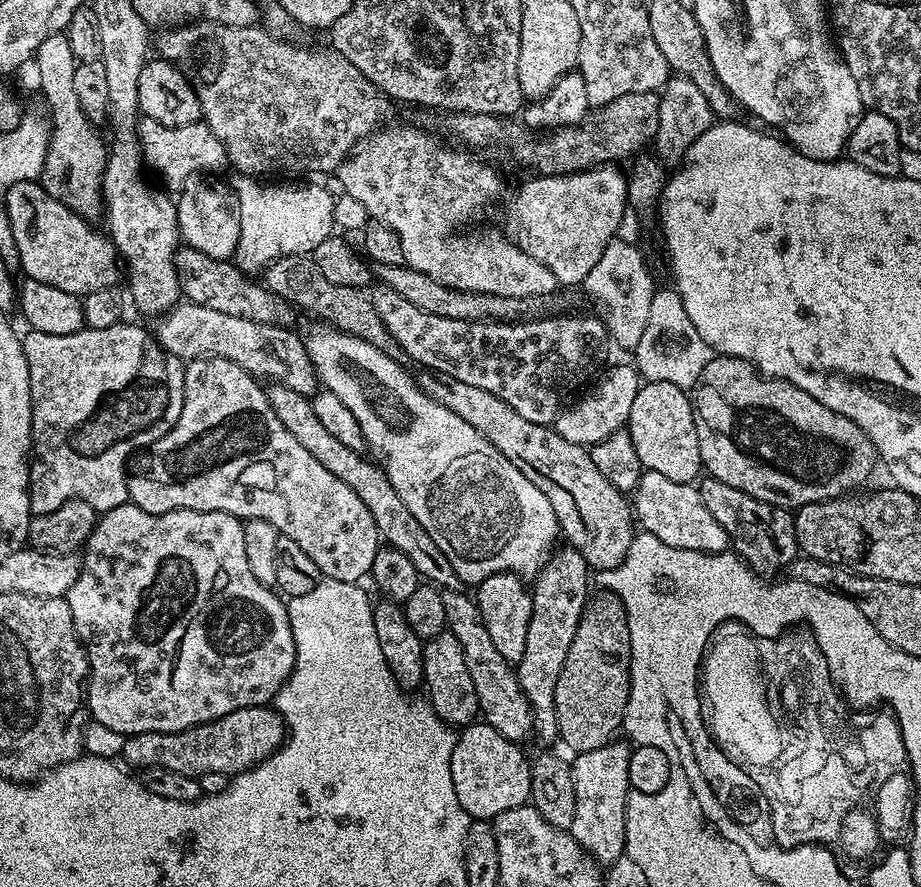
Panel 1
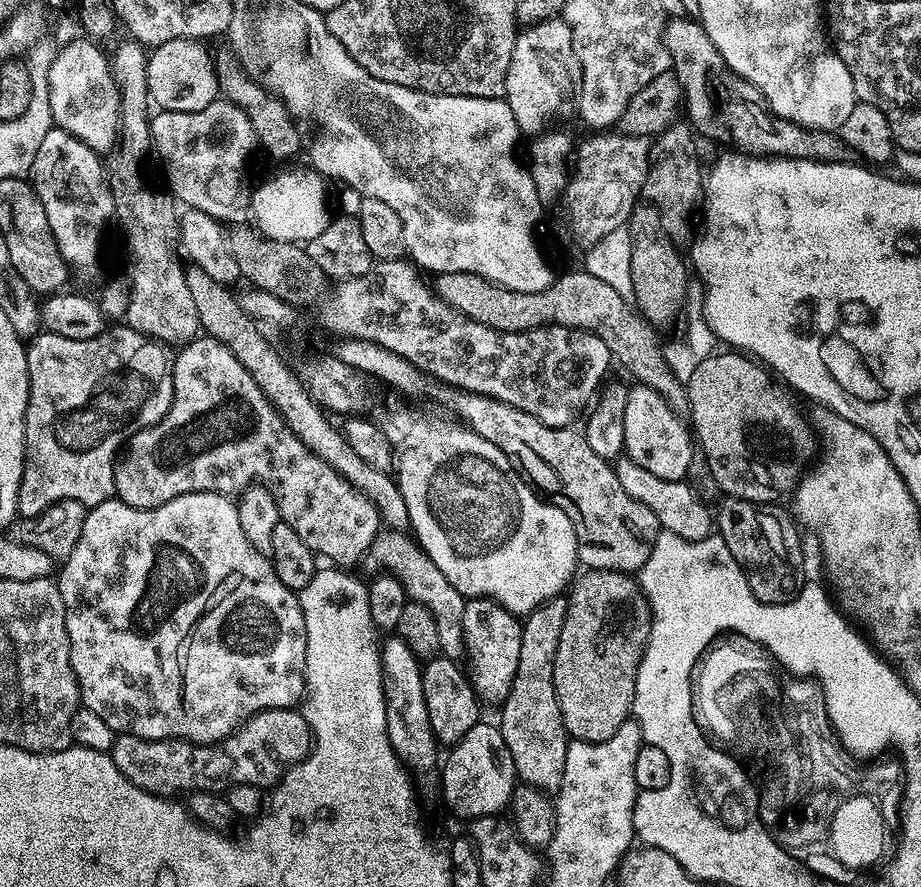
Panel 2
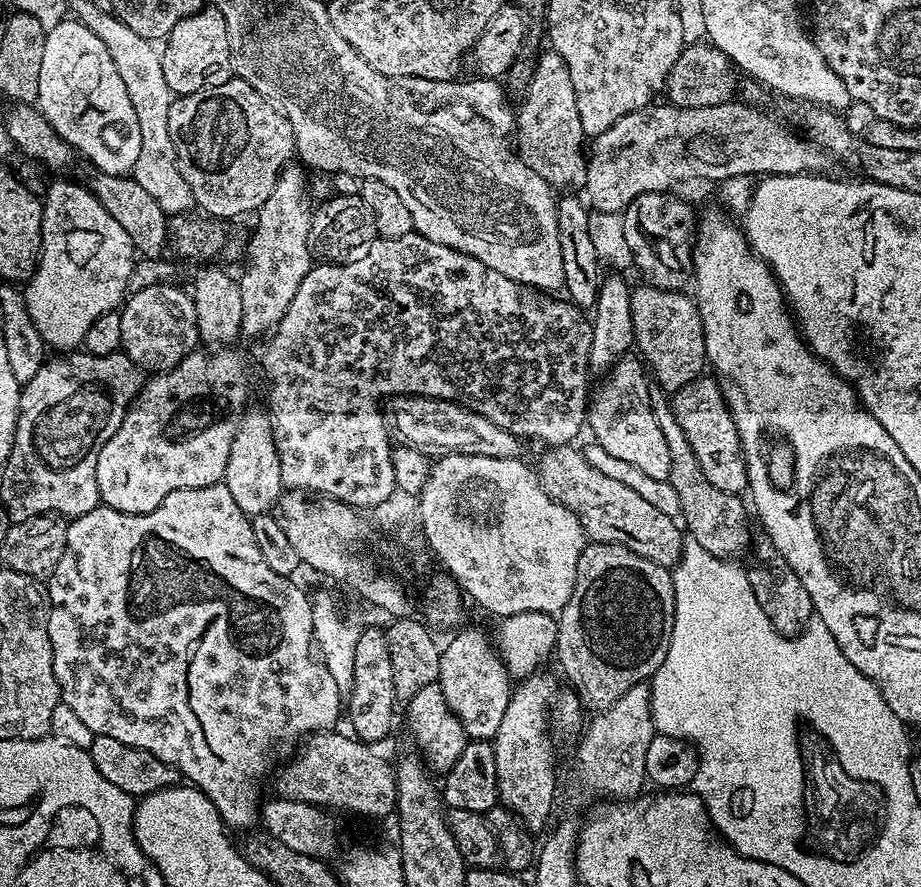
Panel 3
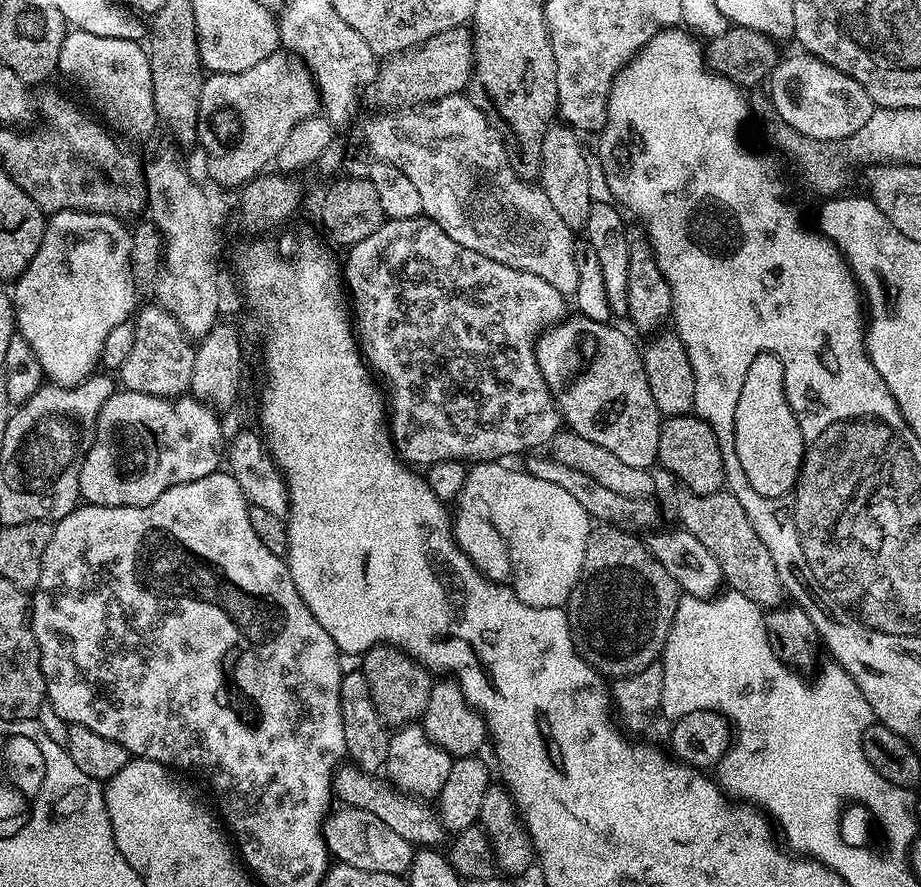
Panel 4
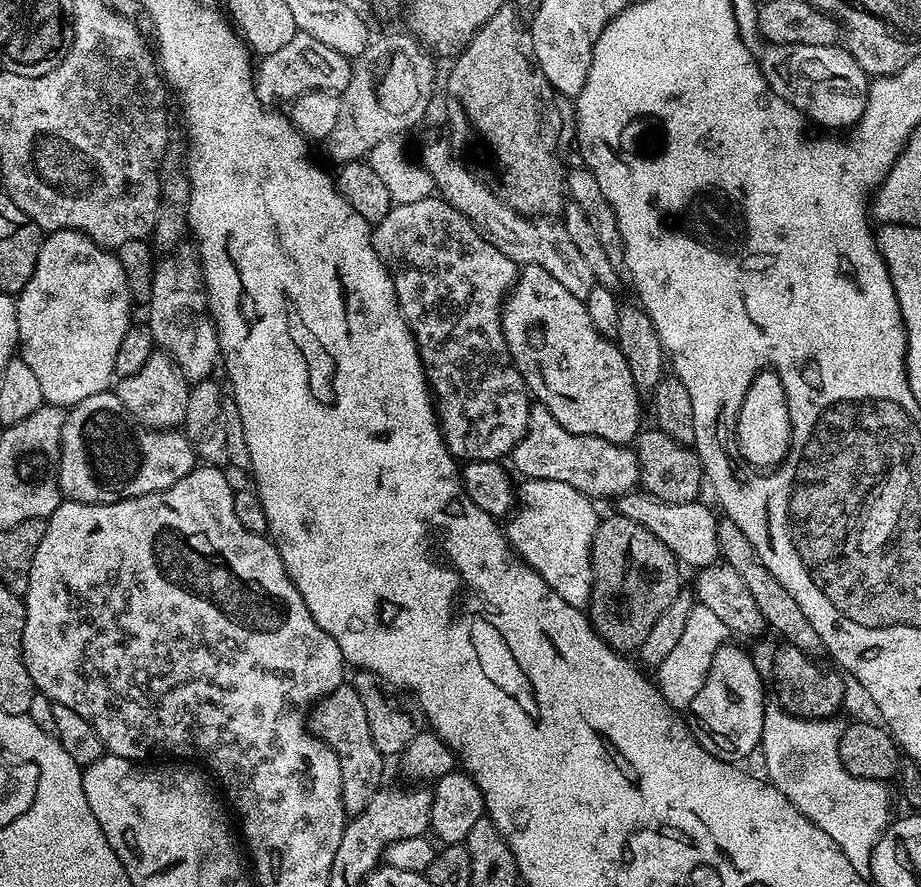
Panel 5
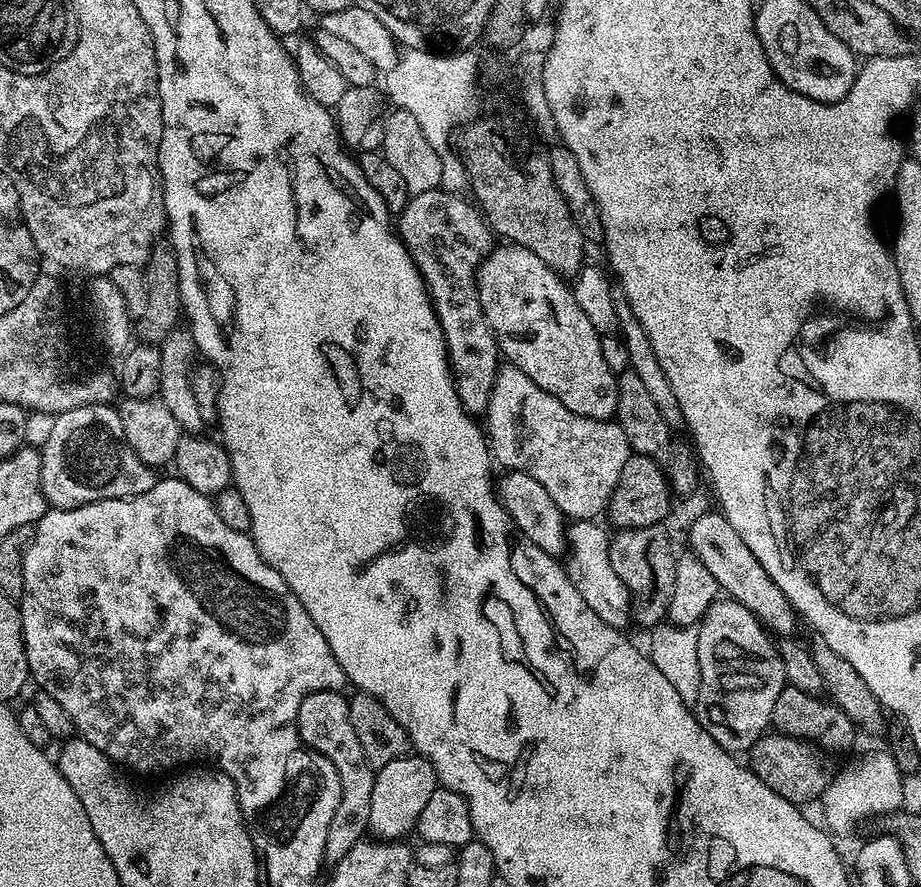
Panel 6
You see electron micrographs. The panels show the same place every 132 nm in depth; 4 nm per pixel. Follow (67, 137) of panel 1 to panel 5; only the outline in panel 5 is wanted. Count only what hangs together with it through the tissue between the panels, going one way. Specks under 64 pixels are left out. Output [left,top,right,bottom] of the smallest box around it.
[15,229,134,410]

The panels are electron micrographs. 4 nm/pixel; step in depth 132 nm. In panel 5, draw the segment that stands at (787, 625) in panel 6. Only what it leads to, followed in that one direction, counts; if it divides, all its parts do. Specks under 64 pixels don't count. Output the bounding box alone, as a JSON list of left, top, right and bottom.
[615,490,721,570]

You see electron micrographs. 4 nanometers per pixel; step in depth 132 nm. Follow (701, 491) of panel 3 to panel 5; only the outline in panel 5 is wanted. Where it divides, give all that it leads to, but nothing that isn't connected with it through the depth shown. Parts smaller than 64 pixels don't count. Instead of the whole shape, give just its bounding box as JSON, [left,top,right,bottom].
[716,518,822,657]

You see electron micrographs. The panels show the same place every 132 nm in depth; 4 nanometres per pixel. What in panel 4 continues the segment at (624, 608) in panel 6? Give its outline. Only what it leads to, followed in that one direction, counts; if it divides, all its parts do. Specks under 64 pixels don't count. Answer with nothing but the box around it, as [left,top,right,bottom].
[454,462,594,608]

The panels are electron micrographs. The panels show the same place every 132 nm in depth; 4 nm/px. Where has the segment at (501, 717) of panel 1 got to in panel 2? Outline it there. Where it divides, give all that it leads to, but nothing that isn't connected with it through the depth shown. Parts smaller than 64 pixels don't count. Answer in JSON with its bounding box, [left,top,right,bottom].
[367,530,466,661]

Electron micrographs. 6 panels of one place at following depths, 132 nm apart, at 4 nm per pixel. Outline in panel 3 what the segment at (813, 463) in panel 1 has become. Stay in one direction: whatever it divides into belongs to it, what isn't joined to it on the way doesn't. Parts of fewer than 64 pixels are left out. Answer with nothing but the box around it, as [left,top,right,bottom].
[670,374,748,493]

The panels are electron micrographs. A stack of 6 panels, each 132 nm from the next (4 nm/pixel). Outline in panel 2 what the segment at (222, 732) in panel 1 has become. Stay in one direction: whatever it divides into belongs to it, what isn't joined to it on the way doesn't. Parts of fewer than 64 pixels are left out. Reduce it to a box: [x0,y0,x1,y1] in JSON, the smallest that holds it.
[110,708,314,797]

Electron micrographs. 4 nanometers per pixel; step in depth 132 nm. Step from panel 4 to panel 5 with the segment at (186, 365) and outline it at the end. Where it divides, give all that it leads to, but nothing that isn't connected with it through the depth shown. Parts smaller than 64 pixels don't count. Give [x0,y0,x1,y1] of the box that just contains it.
[114,350,189,430]

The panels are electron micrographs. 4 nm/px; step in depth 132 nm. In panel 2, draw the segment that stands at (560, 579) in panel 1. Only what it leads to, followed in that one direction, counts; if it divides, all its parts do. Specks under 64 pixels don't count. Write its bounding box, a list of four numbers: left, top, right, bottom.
[498,598,570,794]

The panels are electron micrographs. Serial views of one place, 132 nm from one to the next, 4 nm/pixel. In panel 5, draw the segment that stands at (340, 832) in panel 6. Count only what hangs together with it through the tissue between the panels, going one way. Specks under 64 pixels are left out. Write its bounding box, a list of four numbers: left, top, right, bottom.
[308,683,386,817]

